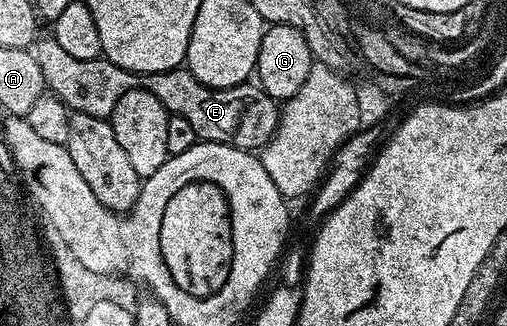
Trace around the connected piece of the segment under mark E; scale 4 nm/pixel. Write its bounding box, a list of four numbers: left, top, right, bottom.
[34,38,280,150]

